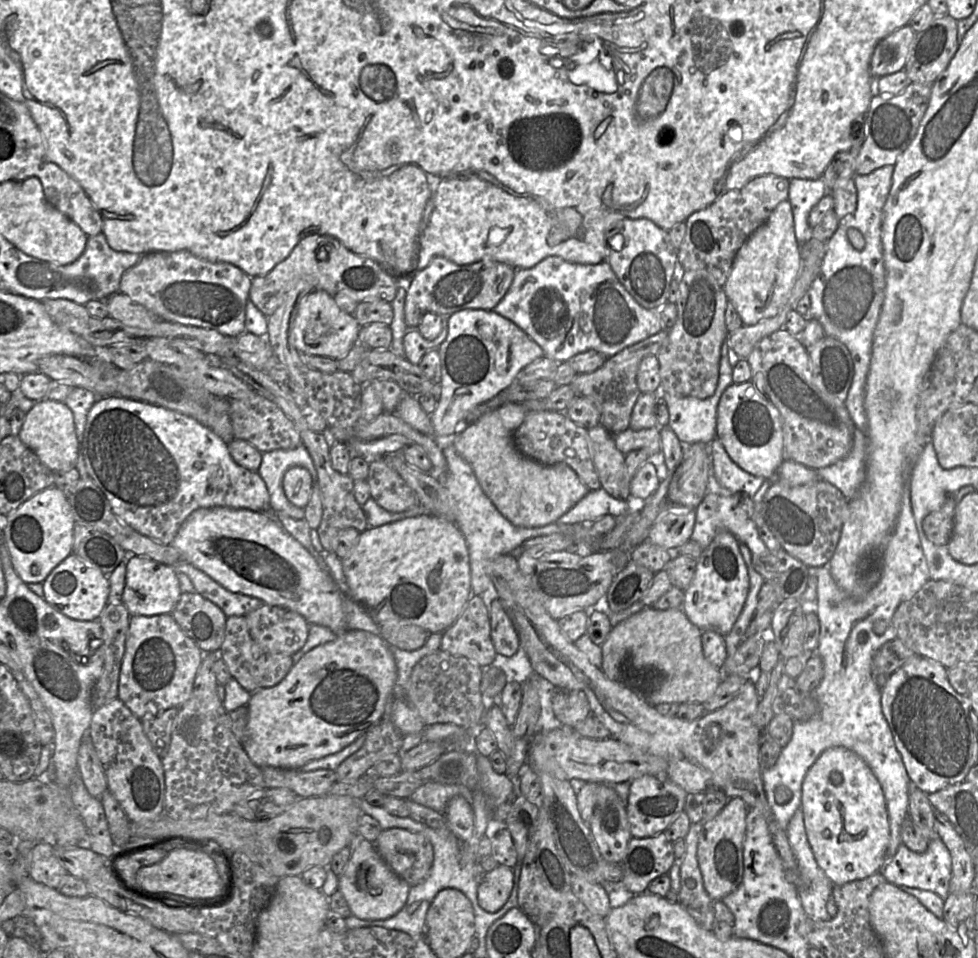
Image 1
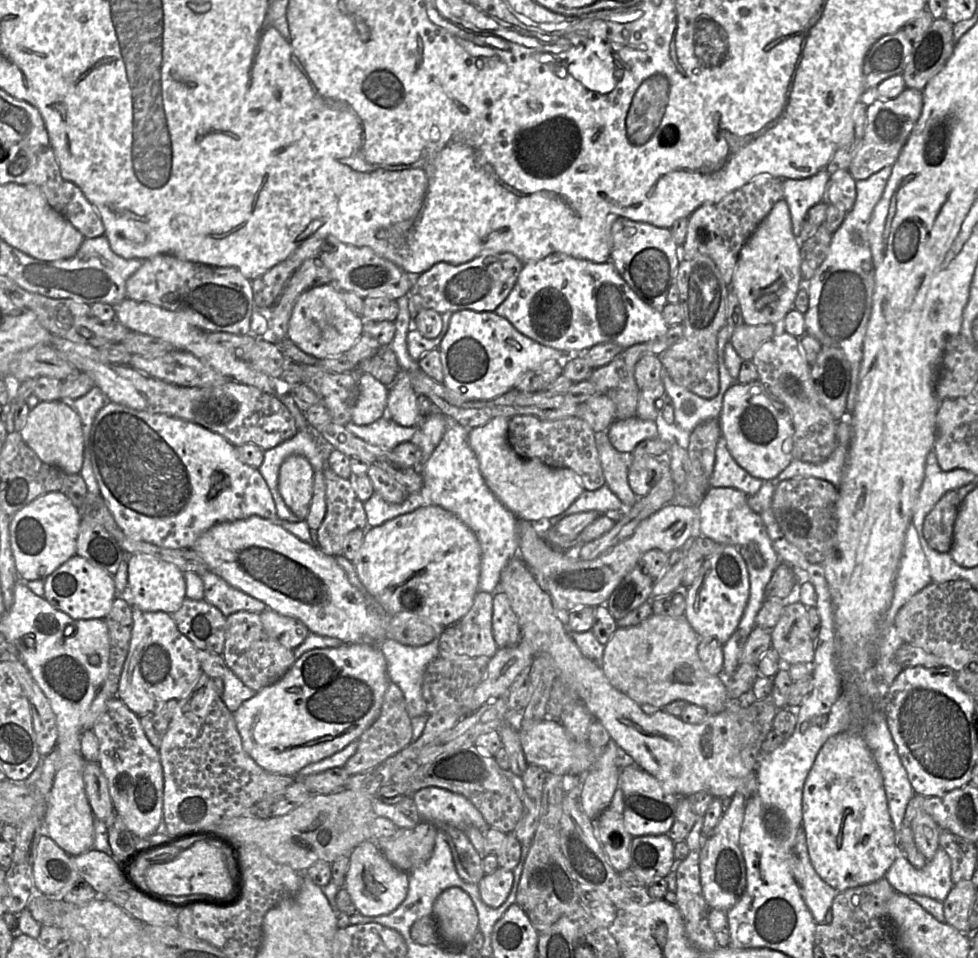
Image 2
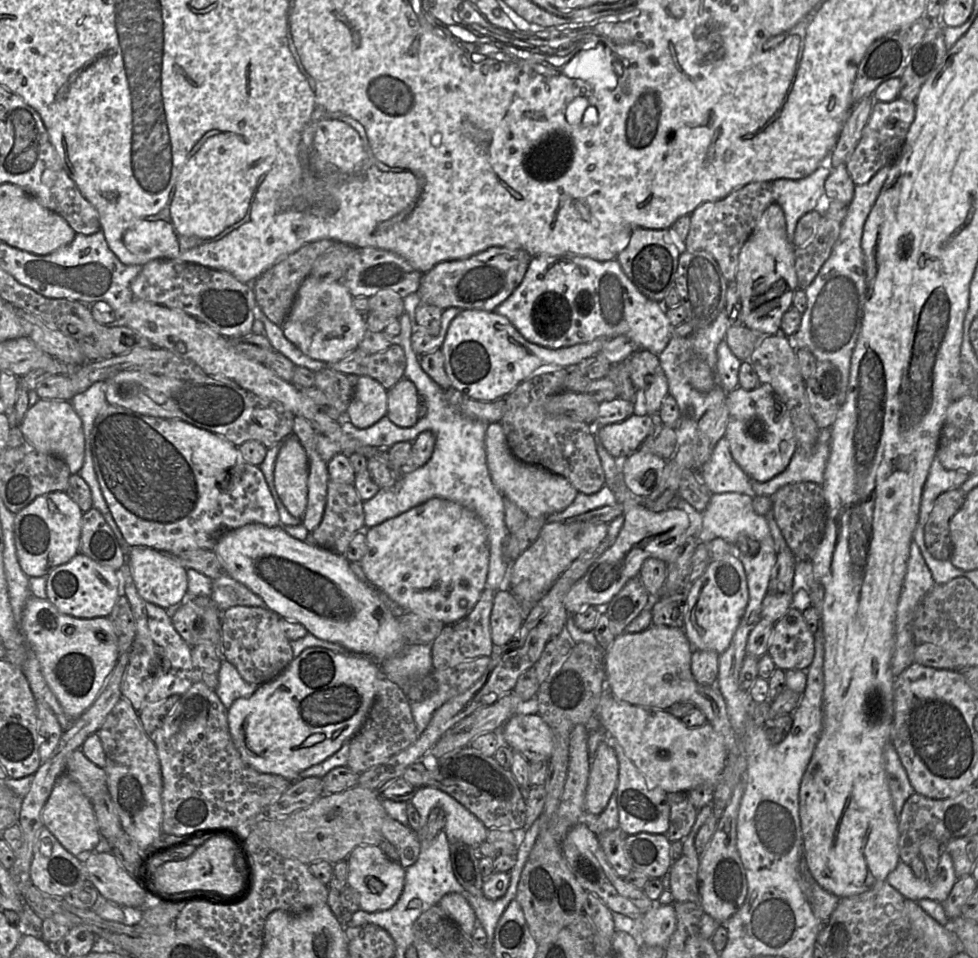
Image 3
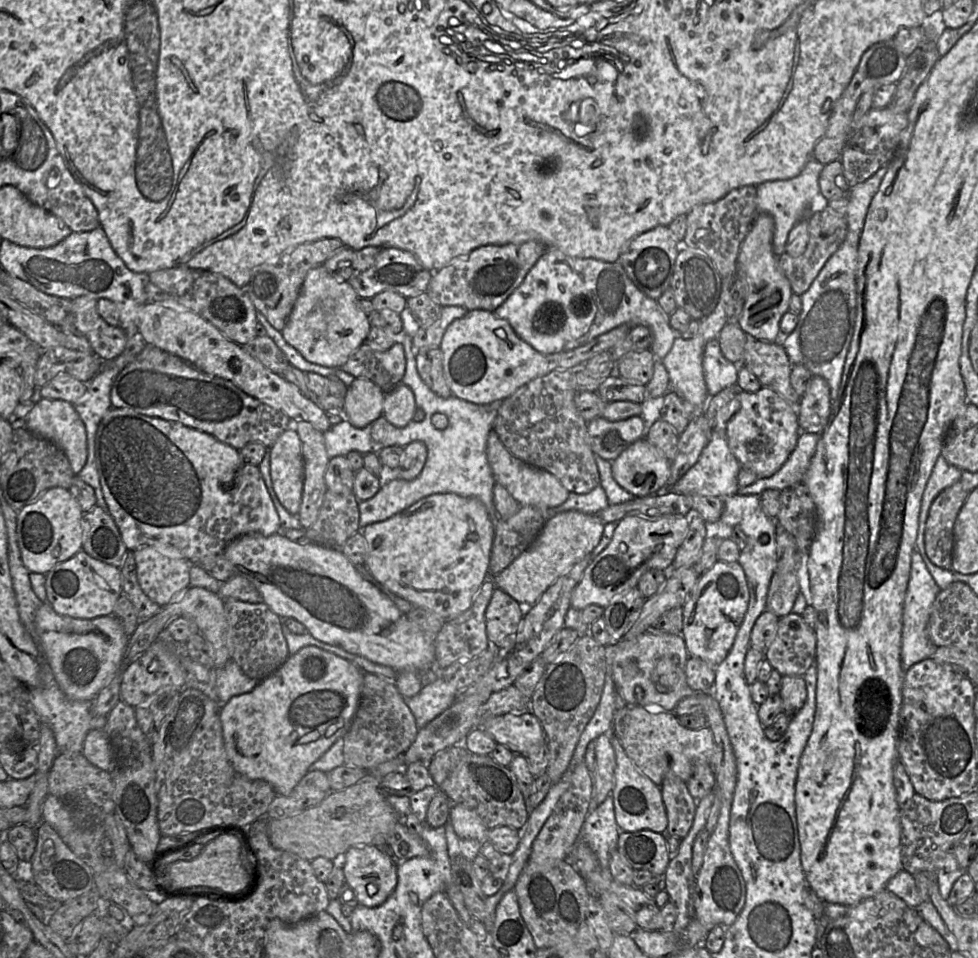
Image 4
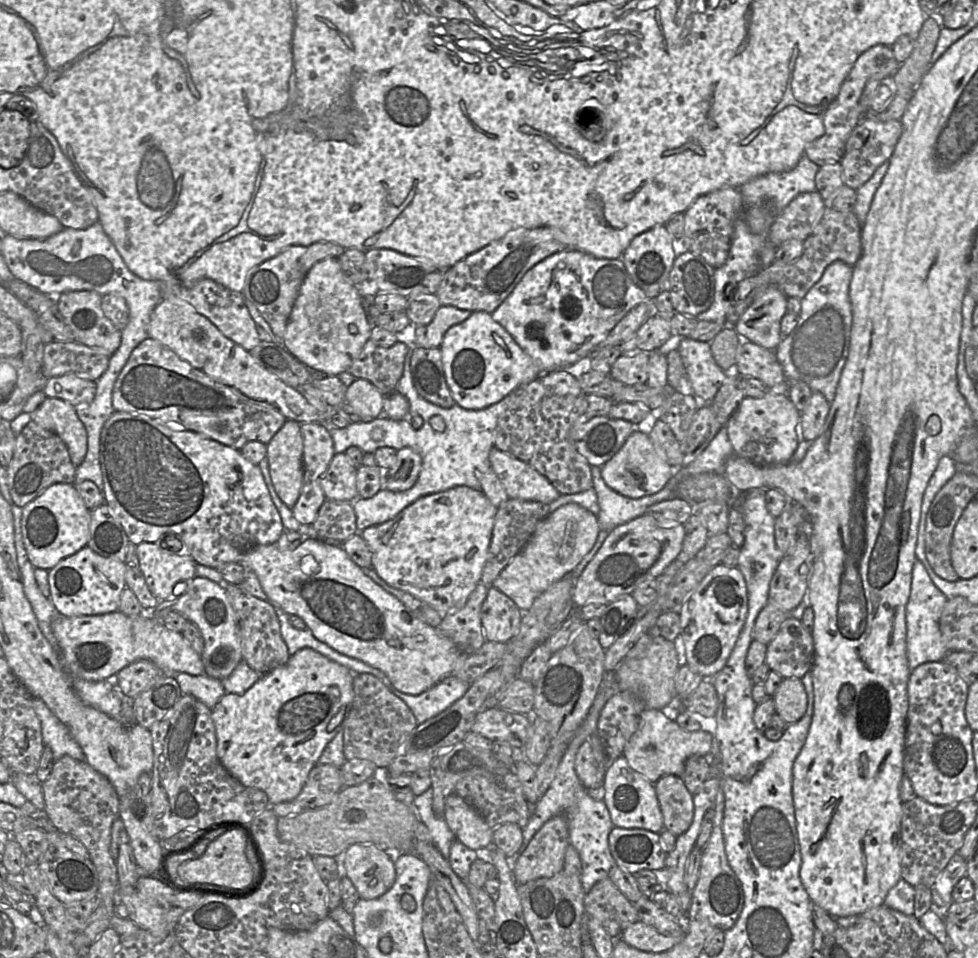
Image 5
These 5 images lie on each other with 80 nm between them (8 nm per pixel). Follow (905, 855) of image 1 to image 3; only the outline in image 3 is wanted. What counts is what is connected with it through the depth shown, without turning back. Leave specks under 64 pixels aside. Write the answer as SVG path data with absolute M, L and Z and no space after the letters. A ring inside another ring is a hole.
M943 850L940 853L937 871L933 878L918 879L909 865L899 861L886 880L906 899L915 902L930 899L942 903L948 897L957 876L952 857L946 850Z

